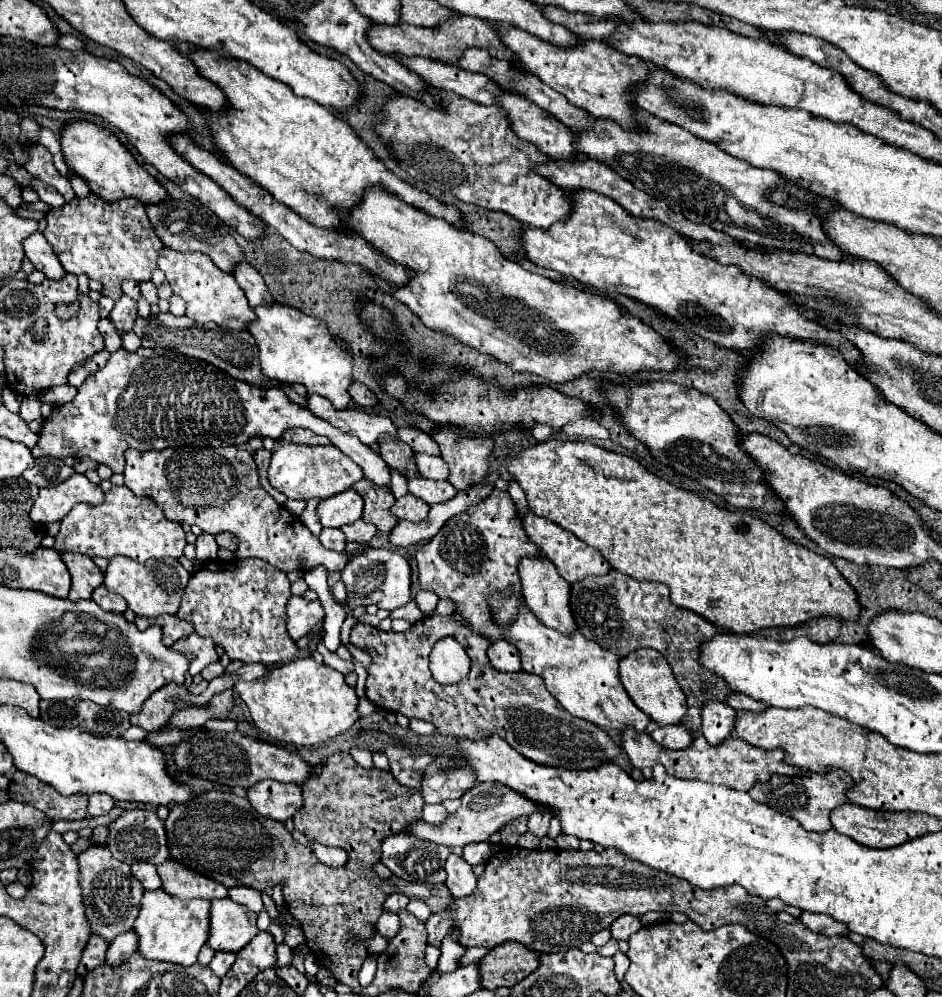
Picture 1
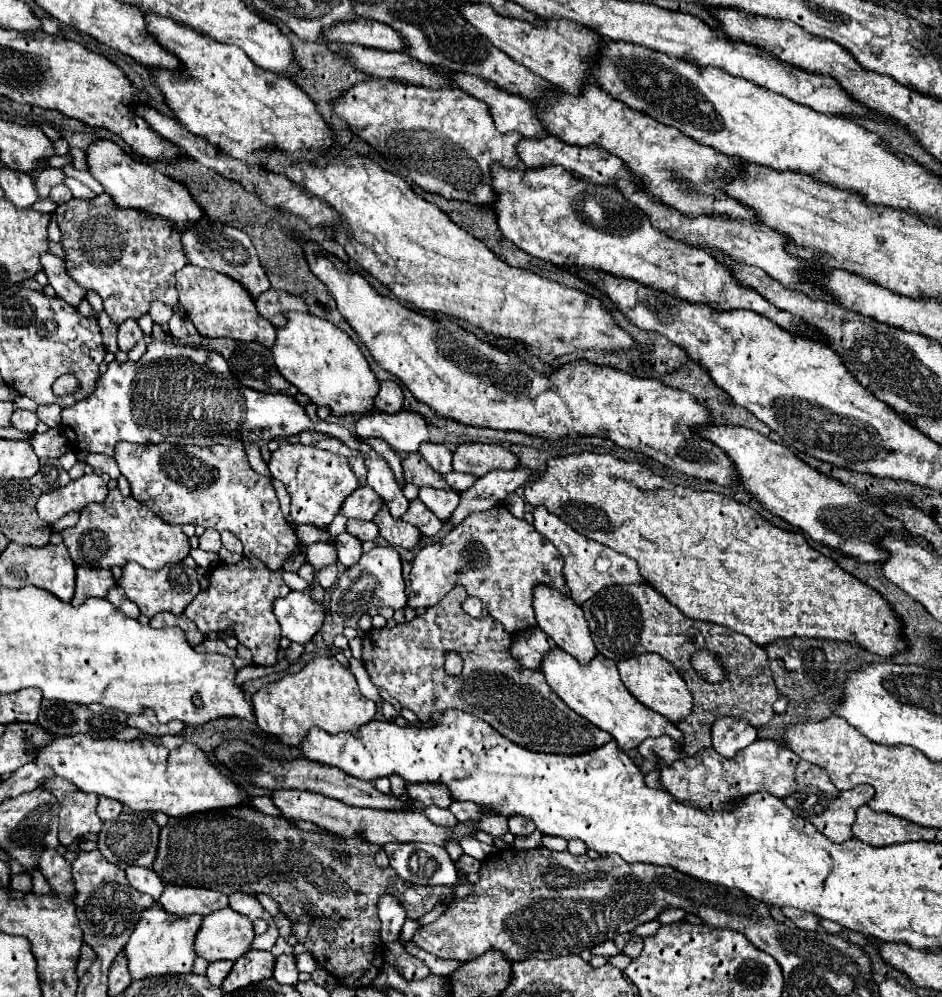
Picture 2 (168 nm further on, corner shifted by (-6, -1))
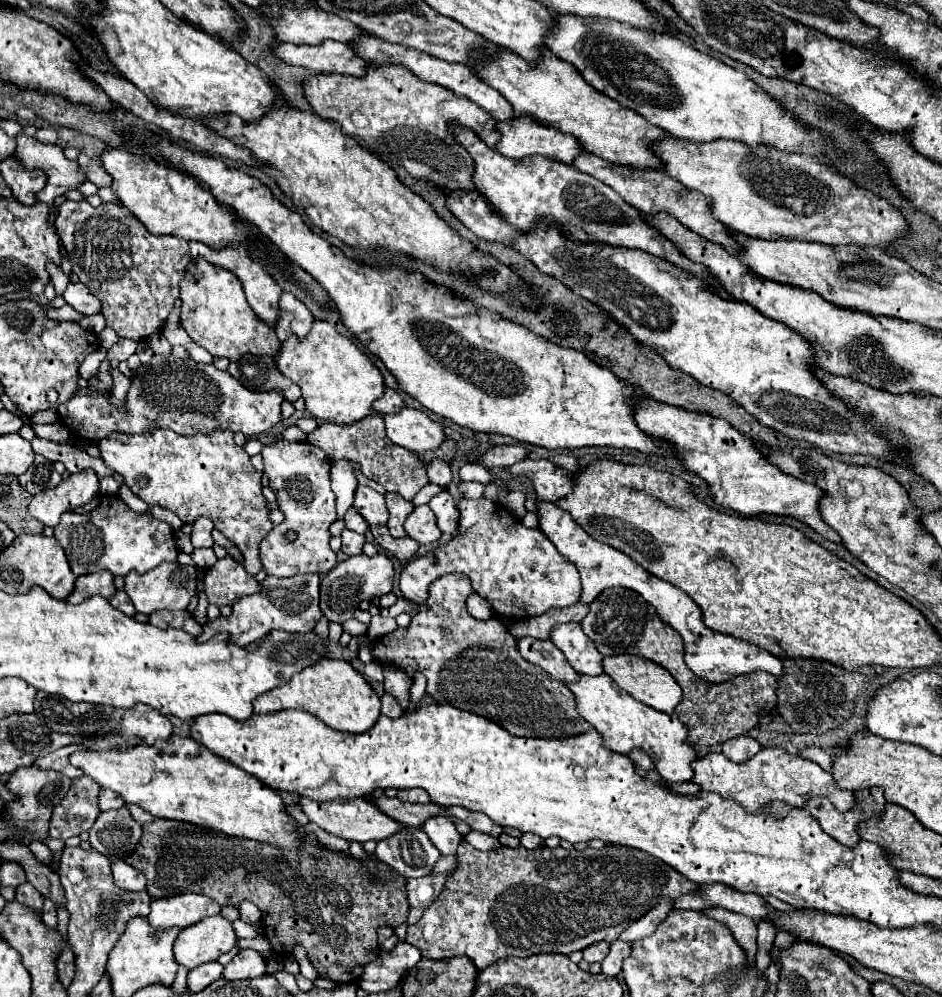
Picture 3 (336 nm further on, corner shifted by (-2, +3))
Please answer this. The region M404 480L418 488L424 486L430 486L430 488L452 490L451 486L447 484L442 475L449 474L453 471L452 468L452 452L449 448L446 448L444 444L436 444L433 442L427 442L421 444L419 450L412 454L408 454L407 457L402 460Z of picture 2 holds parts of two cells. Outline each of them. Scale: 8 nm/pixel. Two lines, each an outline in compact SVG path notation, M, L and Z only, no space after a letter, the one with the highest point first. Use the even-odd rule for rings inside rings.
M427 442L421 444L418 450L420 456L423 456L425 462L440 475L449 474L452 468L452 452L444 444Z
M419 452L408 454L402 460L404 480L418 488L430 486L430 488L452 490L442 475L435 473L435 470L425 462Z

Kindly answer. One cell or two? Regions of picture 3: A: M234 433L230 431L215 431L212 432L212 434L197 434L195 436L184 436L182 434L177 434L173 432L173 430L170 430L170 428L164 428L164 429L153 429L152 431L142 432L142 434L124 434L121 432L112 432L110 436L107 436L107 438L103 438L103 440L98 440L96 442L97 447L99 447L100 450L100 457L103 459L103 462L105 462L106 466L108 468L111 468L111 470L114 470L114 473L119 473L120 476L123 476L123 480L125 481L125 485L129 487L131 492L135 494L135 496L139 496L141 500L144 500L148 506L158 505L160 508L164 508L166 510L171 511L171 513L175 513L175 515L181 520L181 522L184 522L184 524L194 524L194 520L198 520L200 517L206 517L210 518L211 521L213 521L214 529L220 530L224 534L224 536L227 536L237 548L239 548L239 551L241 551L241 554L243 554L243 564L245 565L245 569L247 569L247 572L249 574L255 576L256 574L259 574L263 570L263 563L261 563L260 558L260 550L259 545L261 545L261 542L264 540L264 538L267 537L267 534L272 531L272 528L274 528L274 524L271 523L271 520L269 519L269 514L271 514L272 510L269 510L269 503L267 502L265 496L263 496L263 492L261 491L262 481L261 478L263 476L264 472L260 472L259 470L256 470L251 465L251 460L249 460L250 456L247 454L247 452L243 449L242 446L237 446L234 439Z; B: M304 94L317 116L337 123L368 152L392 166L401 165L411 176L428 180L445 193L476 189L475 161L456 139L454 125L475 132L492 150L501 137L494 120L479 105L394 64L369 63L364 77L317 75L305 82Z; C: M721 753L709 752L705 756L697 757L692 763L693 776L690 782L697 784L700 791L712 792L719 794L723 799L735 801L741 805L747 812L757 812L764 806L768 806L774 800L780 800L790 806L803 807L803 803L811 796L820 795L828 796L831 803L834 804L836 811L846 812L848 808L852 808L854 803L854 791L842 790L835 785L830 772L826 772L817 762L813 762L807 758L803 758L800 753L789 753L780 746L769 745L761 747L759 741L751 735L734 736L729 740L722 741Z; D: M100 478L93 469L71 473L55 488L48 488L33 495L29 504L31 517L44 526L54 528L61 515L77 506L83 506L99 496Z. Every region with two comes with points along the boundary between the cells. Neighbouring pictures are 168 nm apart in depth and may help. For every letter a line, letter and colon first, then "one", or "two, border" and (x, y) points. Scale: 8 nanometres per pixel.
A: one
B: one
C: two, border (762, 747), (748, 759), (738, 763), (721, 753)
D: one

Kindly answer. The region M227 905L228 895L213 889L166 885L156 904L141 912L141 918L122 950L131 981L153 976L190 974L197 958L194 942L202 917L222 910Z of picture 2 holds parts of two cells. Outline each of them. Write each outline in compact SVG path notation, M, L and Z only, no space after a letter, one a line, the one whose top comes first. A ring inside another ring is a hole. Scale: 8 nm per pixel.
M166 885L156 903L168 914L179 917L191 914L204 917L229 905L227 894L213 889L175 885Z
M158 903L152 908L143 910L129 941L122 950L127 959L131 981L153 976L190 974L194 960L197 958L194 942L201 920L202 917L195 914L184 917L168 914Z

